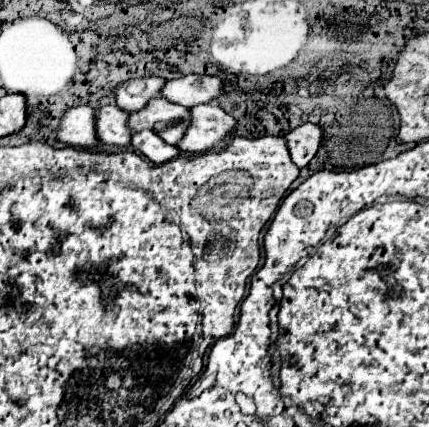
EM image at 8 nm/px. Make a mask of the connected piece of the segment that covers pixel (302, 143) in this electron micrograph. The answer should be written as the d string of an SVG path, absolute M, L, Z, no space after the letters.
M303 124L303 126L287 132L283 138L287 142L287 150L289 150L293 162L299 168L303 168L309 164L309 160L319 150L321 140L323 140L323 130L317 124Z

